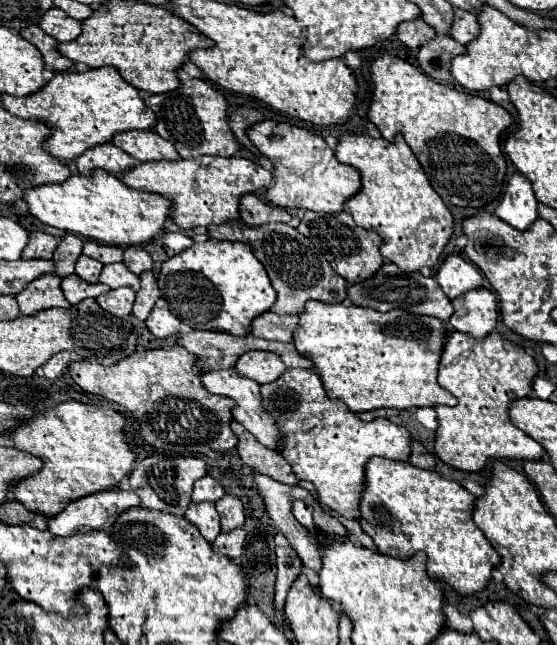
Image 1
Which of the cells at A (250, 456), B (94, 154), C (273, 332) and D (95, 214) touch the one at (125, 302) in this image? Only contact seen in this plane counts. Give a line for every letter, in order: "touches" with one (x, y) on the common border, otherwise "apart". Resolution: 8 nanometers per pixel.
A: apart
B: apart
C: apart
D: apart

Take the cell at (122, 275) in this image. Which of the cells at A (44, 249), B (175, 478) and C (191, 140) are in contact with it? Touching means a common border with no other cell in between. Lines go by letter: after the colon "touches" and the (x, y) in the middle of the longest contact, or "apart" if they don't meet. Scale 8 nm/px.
A: apart
B: apart
C: apart

